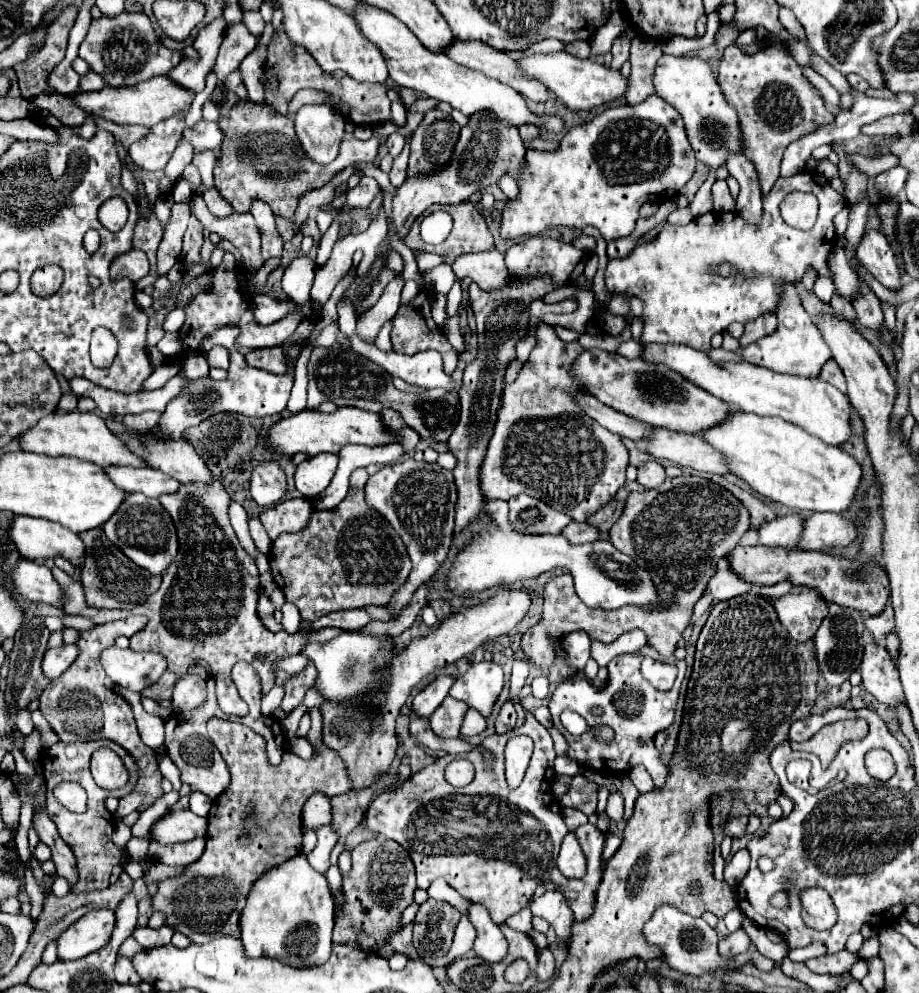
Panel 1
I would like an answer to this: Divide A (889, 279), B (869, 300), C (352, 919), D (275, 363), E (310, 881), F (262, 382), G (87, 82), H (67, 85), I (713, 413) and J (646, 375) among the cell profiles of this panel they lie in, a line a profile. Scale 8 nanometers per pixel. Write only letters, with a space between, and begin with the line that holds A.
A
B
C
D
E
F
G
H
I J

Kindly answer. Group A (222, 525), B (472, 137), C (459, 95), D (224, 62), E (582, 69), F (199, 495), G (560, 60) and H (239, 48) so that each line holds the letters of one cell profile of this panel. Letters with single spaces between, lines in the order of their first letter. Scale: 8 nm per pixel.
A F
B
C
D H
E G

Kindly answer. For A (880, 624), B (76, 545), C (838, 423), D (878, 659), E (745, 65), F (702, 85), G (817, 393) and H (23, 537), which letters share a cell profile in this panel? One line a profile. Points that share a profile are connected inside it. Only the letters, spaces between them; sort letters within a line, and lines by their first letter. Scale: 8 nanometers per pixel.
A
B H
C G
D
E
F

